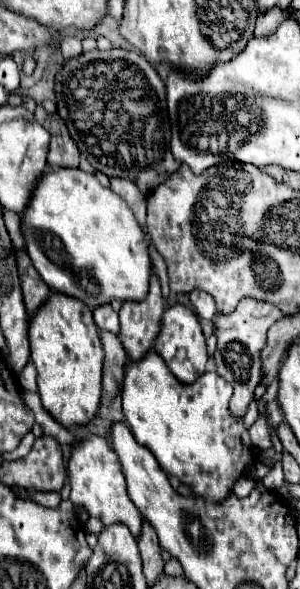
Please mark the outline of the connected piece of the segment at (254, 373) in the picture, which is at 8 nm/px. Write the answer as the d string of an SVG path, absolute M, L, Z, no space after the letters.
M246 297L240 301L236 311L228 315L220 313L214 319L216 333L218 333L218 345L214 353L216 373L222 375L234 387L234 395L230 399L230 413L234 417L244 417L248 403L254 399L254 389L262 381L260 351L266 345L266 331L274 321L278 321L278 317L282 317L282 311L278 311L278 307Z

